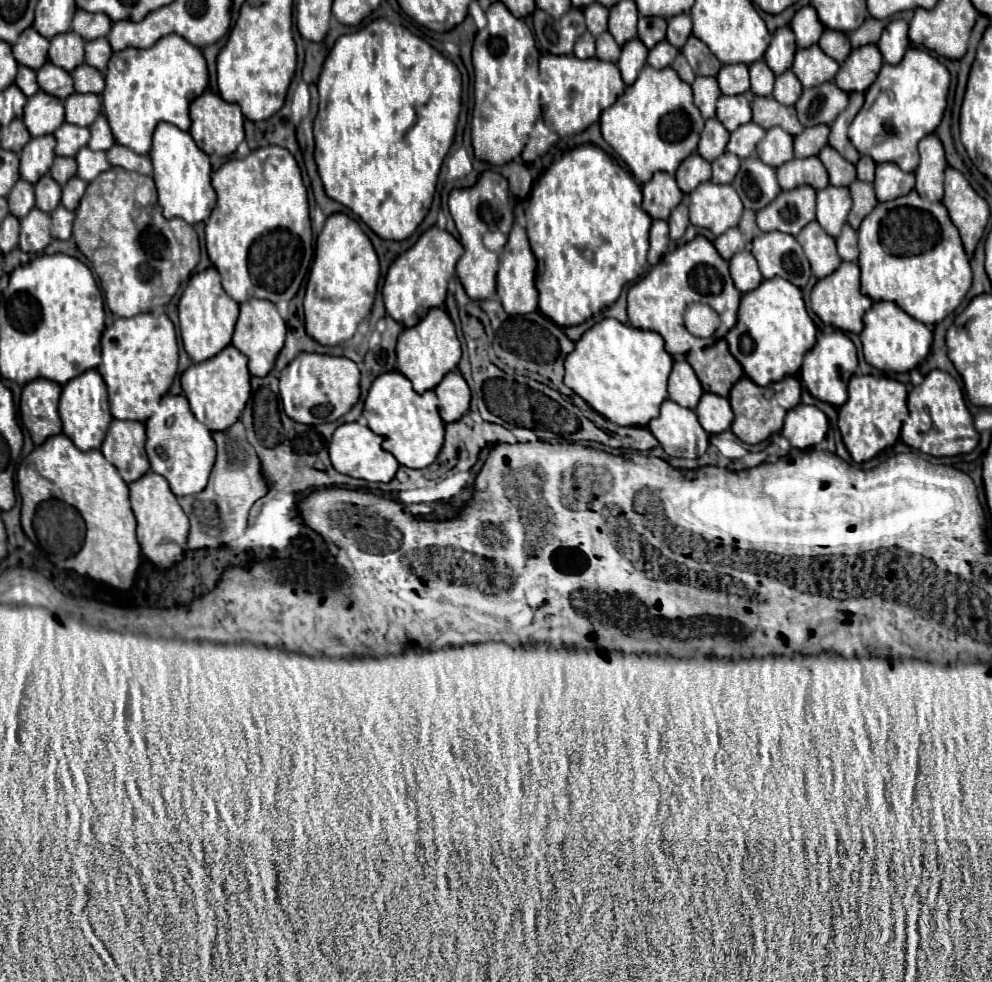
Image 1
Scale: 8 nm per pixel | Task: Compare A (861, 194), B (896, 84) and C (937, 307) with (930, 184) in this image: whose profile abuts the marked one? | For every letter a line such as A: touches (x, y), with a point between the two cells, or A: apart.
A: apart
B: touches (918, 151)
C: touches (925, 198)

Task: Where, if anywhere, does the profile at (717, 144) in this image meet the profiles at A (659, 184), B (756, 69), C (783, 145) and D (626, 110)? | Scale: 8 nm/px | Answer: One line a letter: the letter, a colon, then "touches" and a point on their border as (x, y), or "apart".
A: apart
B: apart
C: apart
D: touches (700, 135)

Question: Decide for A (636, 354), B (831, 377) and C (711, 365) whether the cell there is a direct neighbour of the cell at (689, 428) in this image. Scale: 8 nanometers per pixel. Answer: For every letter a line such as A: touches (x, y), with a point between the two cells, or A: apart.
A: touches (658, 413)
B: apart
C: apart

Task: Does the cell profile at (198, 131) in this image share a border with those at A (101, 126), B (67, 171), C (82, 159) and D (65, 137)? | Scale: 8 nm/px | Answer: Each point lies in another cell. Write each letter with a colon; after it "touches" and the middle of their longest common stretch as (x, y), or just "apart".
A: apart
B: apart
C: apart
D: apart

